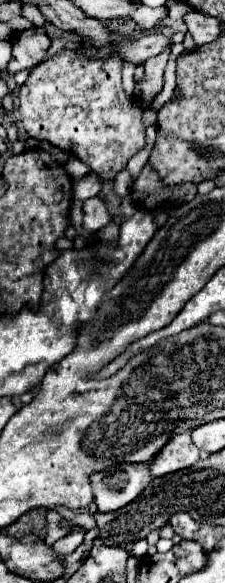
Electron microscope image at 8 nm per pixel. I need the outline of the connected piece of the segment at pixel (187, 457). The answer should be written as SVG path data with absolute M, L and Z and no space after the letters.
M181 432L175 434L165 444L165 448L155 456L153 462L149 462L149 470L153 476L165 476L181 468L189 468L197 460L199 460L199 450L191 442L191 432Z

